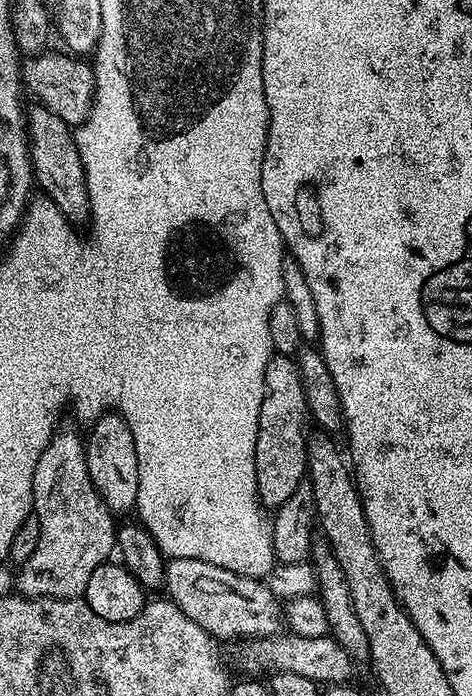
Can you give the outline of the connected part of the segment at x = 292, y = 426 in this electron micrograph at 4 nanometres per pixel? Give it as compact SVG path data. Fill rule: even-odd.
M273 354L268 359L266 374L264 375L264 397L262 410L258 414L258 442L254 446L256 459L256 485L260 495L260 503L265 509L275 510L298 490L300 484L305 483L308 470L307 450L308 436L304 427L310 424L310 413L307 406L307 396L303 393L302 378L299 376L299 366L291 355Z

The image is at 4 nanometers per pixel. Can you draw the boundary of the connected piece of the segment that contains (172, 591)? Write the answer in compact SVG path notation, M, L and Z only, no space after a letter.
M174 558L164 566L164 585L167 599L177 604L190 618L198 622L219 641L226 638L259 638L277 635L283 627L283 611L279 599L269 590L267 583L257 577L234 574L214 566L214 562L202 562L198 558Z

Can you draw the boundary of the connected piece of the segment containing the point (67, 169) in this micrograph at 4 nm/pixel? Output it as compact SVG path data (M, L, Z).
M43 106L29 107L26 112L28 126L28 157L32 160L32 171L35 183L41 188L43 195L54 201L58 210L73 224L89 219L88 191L86 190L86 174L82 166L82 158L78 154L78 146L74 139L73 129L58 114Z

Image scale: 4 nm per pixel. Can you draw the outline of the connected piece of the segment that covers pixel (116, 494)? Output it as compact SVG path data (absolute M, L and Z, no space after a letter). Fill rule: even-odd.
M119 412L104 413L91 421L89 428L92 429L86 435L84 453L90 482L94 482L94 490L98 490L102 502L106 502L113 514L131 513L138 498L138 450L134 446L134 434L130 434L130 426L126 426Z

